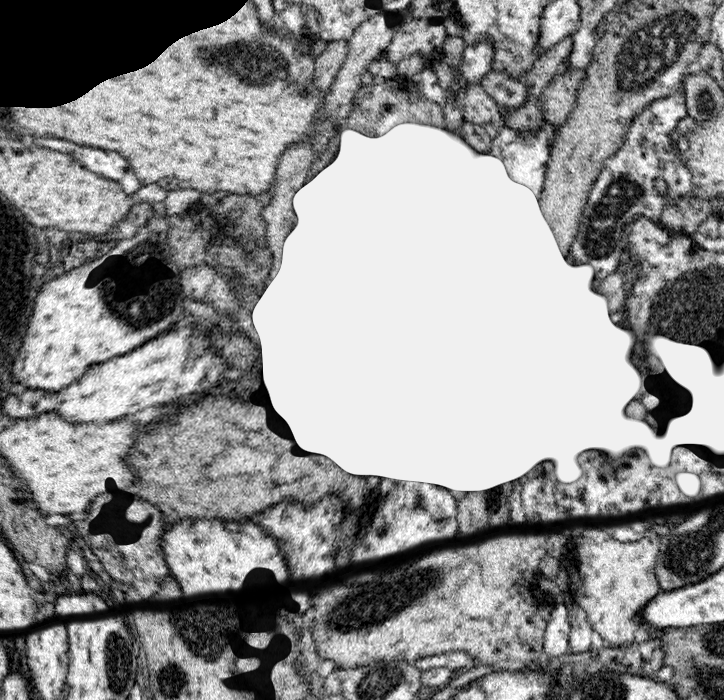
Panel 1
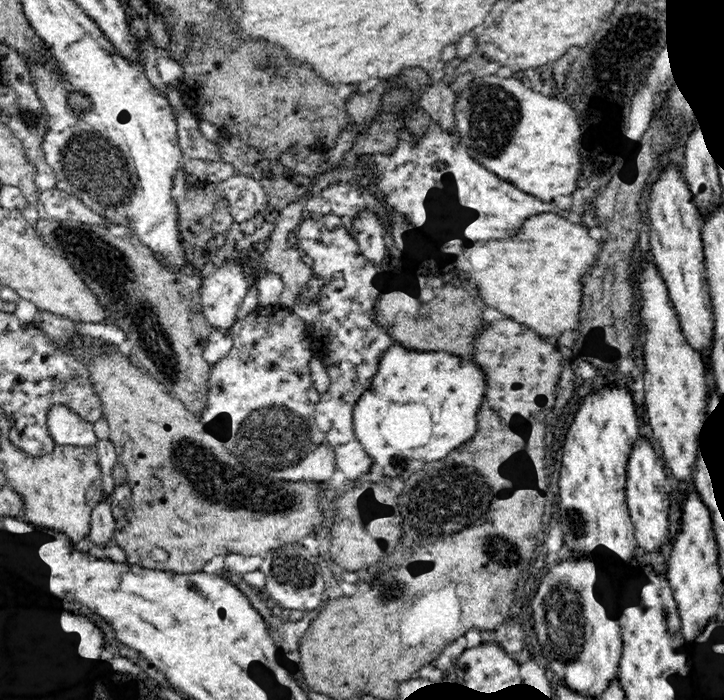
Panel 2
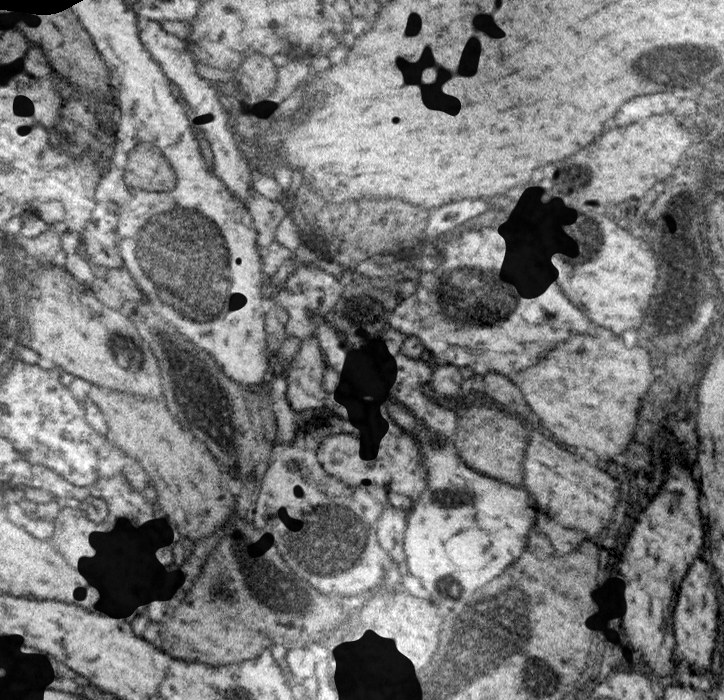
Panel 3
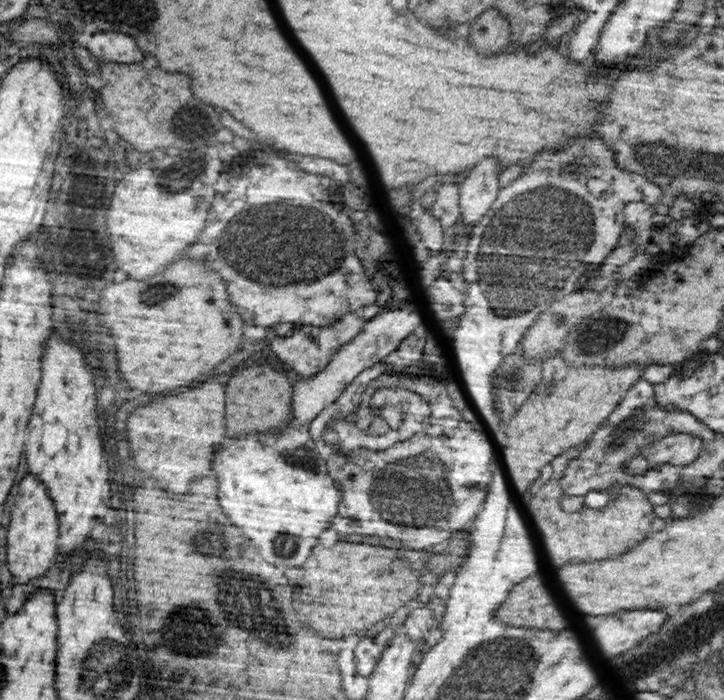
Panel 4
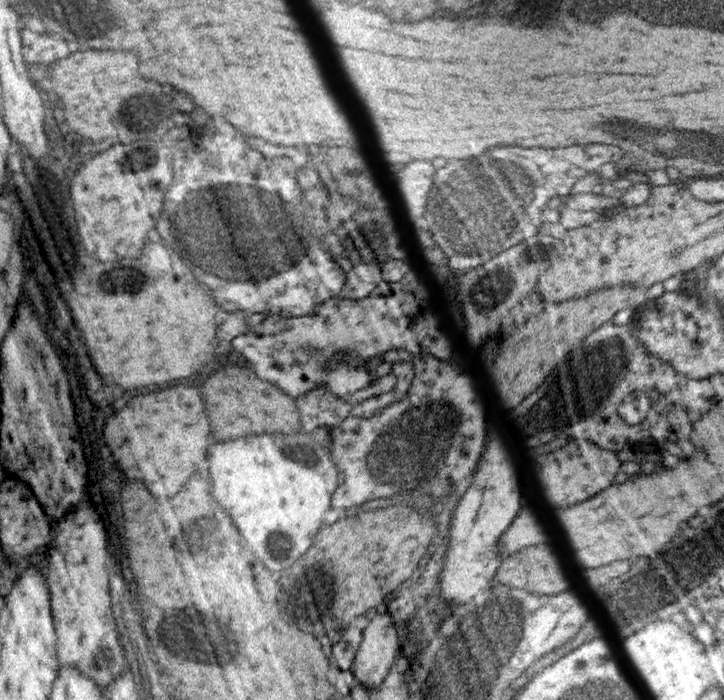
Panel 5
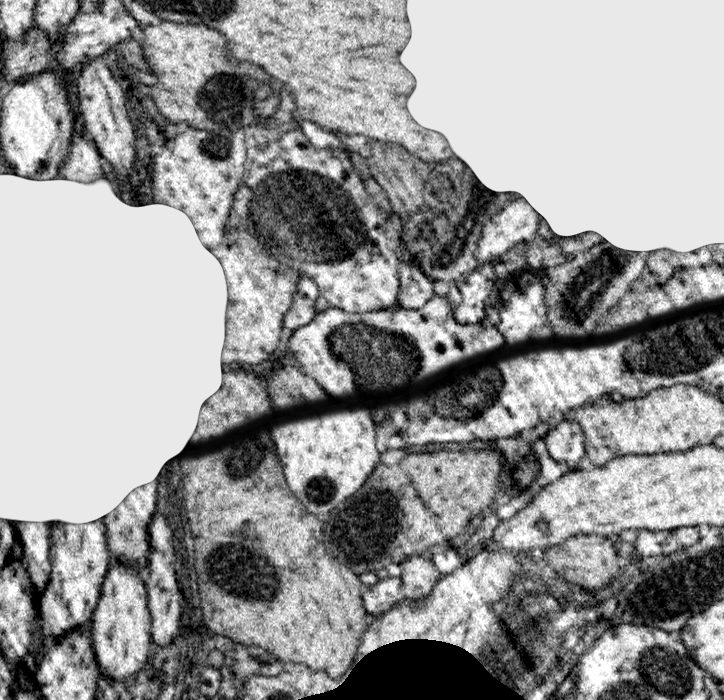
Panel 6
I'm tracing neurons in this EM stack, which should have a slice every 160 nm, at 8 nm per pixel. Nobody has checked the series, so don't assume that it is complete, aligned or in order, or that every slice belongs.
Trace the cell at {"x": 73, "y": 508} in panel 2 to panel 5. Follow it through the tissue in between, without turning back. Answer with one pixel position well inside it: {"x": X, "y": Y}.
{"x": 571, "y": 475}

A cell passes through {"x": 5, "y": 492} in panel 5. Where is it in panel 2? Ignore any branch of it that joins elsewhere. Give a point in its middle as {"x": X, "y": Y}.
{"x": 646, "y": 499}

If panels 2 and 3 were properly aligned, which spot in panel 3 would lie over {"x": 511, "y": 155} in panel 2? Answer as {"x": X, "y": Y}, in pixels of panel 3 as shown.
{"x": 596, "y": 286}

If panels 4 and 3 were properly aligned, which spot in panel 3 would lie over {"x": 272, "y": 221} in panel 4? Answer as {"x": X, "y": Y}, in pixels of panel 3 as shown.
{"x": 482, "y": 273}

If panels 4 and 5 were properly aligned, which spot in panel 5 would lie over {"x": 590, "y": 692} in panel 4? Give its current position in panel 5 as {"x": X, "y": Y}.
{"x": 582, "y": 643}

